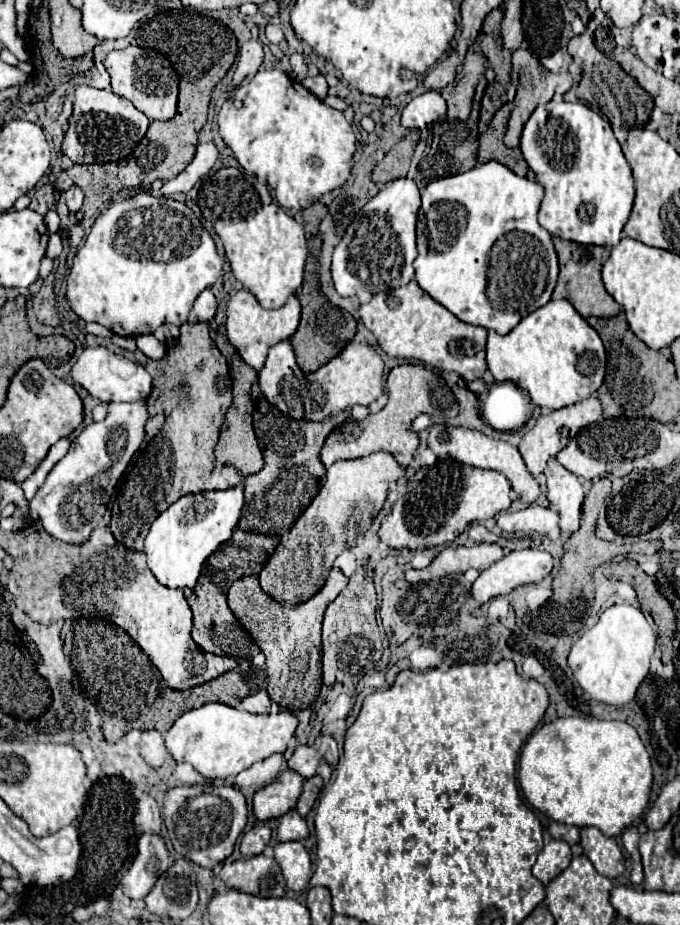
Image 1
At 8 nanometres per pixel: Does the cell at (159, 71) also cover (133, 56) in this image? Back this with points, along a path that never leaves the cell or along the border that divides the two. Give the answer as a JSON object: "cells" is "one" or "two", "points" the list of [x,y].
{"cells":"one","points":[[149,54]]}

